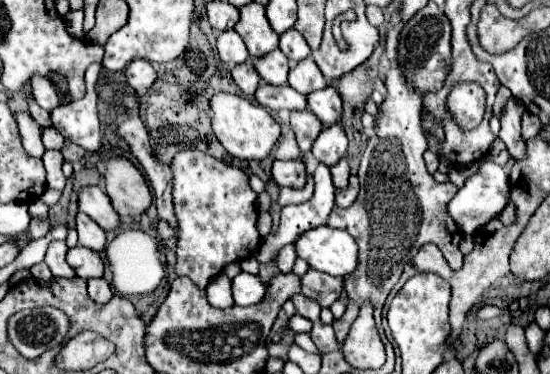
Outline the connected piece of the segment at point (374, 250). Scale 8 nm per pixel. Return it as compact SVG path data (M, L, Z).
M402 23L388 31L386 51L392 61L392 67L386 77L388 95L382 103L382 111L376 123L376 137L368 141L366 151L362 153L358 179L360 179L360 193L356 201L348 209L334 207L328 219L330 227L338 227L348 231L358 247L360 247L360 261L352 275L346 277L346 293L348 305L346 313L340 319L334 319L332 327L336 331L336 339L344 341L350 325L358 317L358 309L364 301L370 301L376 313L382 313L384 301L396 281L402 275L404 265L418 253L418 249L426 243L438 245L448 265L458 271L462 267L462 253L458 249L462 231L456 227L452 217L448 215L448 203L452 195L456 195L454 185L436 183L434 177L426 171L424 165L424 151L428 149L428 141L420 127L420 93L412 91L410 83L404 79L398 59L398 35Z

